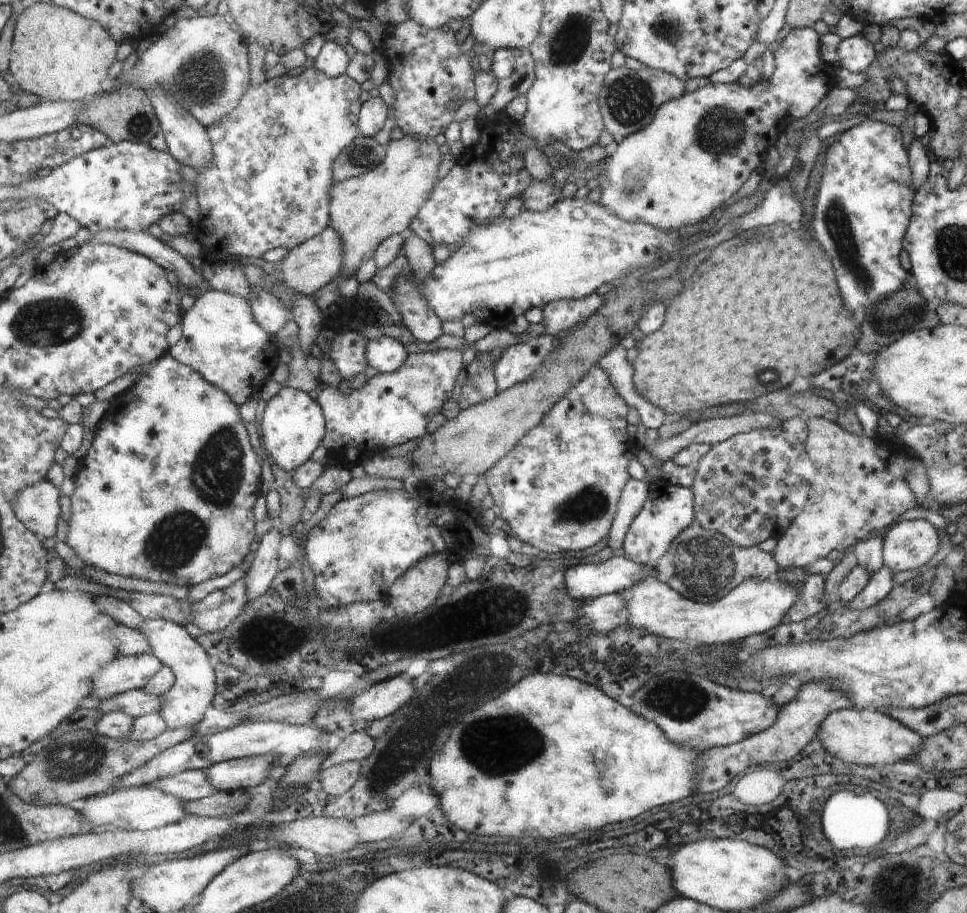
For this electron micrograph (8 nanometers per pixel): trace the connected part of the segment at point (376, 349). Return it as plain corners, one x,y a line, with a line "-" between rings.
382,335
377,339
369,339
365,348
366,358
370,366
379,370
380,373
391,373
405,364
409,355
404,350
404,345
392,337

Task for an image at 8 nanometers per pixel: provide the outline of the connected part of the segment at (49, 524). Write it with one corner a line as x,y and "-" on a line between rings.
44,480
25,489
17,502
19,517
36,534
56,539
62,518
63,494
52,481

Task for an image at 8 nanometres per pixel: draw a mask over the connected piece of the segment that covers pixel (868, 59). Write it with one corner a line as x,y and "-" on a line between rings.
864,35
842,39
837,48
838,59
834,68
844,67
850,72
864,72
876,59
874,46

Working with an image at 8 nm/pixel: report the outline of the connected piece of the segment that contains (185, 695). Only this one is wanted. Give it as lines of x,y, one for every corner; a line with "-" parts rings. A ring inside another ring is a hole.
147,618
140,630
151,640
155,655
161,658
162,664
173,668
177,676
176,684
163,696
167,701
160,712
169,722
169,728
179,729
200,723
210,704
214,705
219,687
217,669
210,662
208,650
198,642
190,628
175,622

